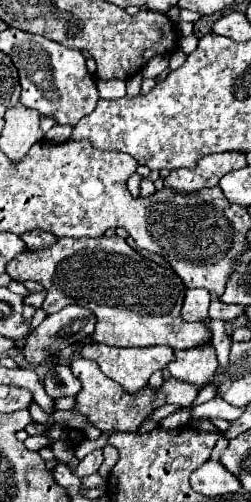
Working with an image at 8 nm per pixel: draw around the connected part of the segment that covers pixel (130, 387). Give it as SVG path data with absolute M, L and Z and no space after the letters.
M85 345L81 349L81 357L93 359L101 367L101 371L107 377L111 377L113 381L117 381L127 393L137 393L143 387L147 387L149 377L155 371L163 371L175 355L173 355L171 347L137 347L137 349L131 347L131 349L123 349L123 347L109 347L109 345Z

